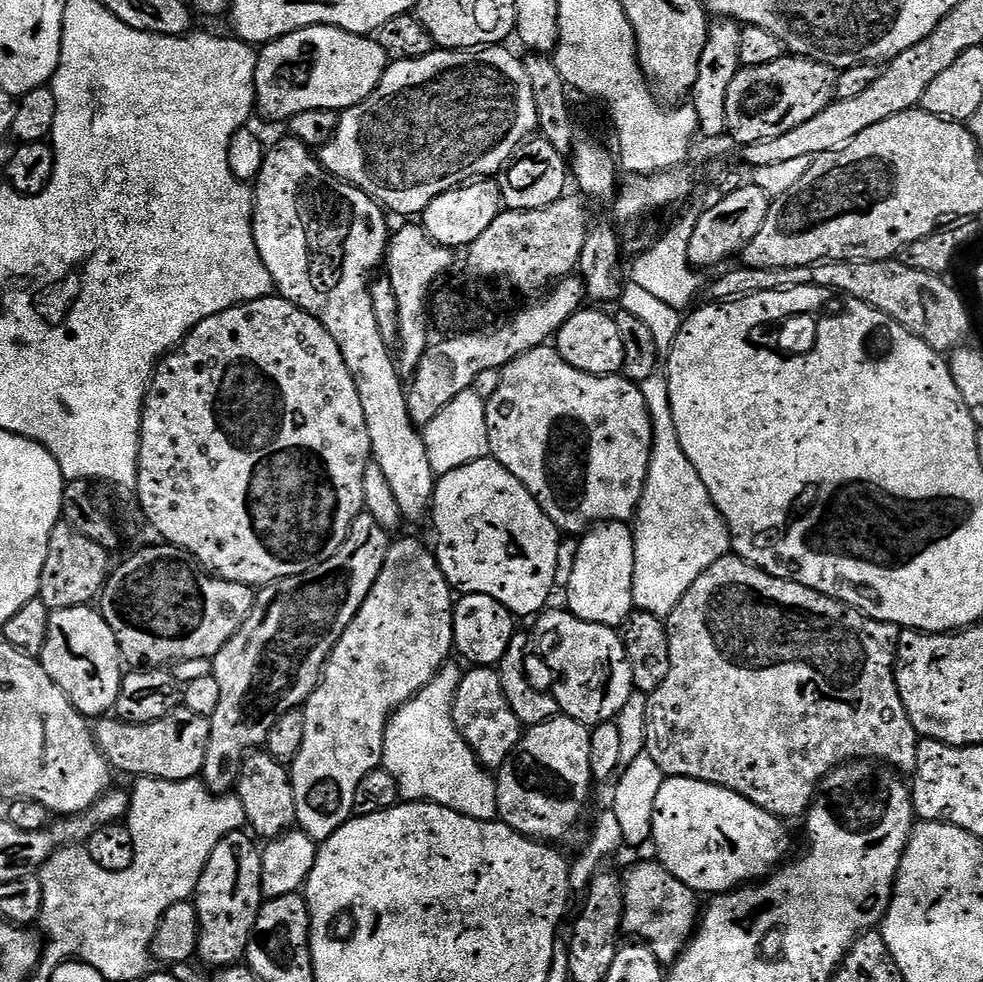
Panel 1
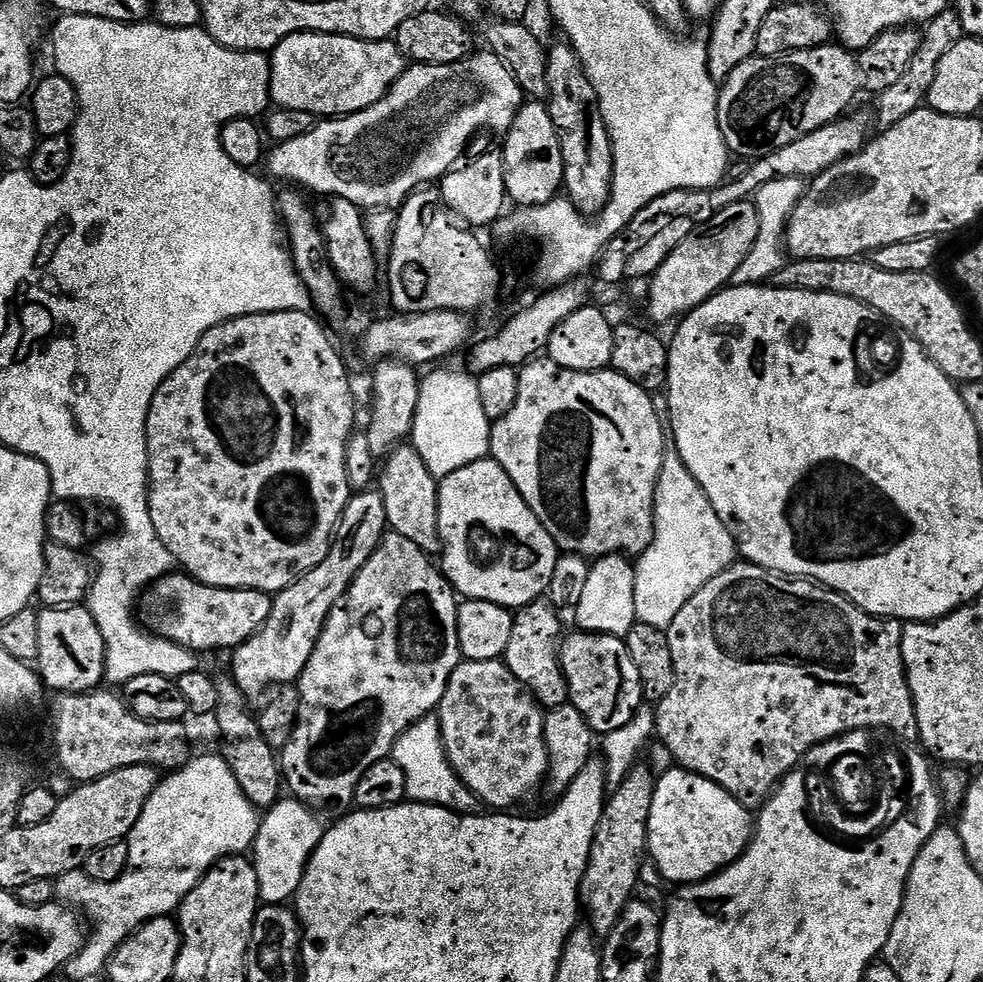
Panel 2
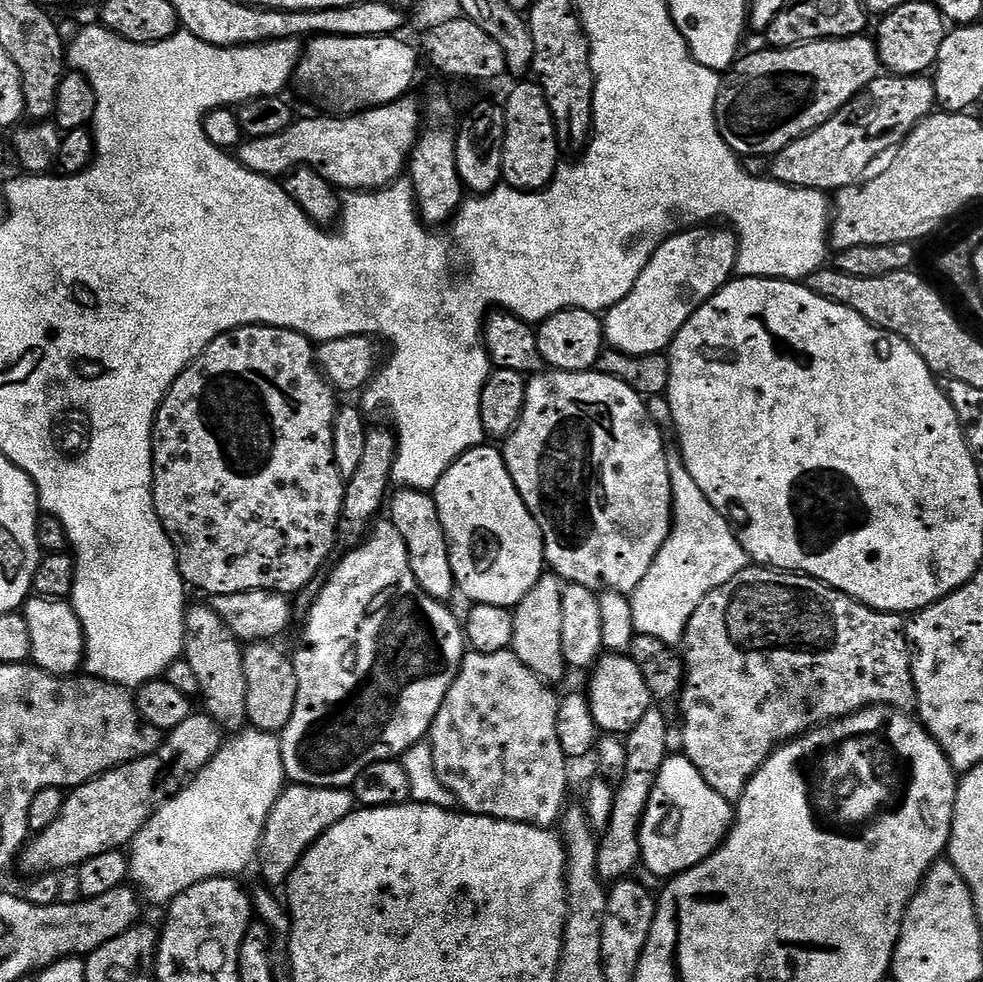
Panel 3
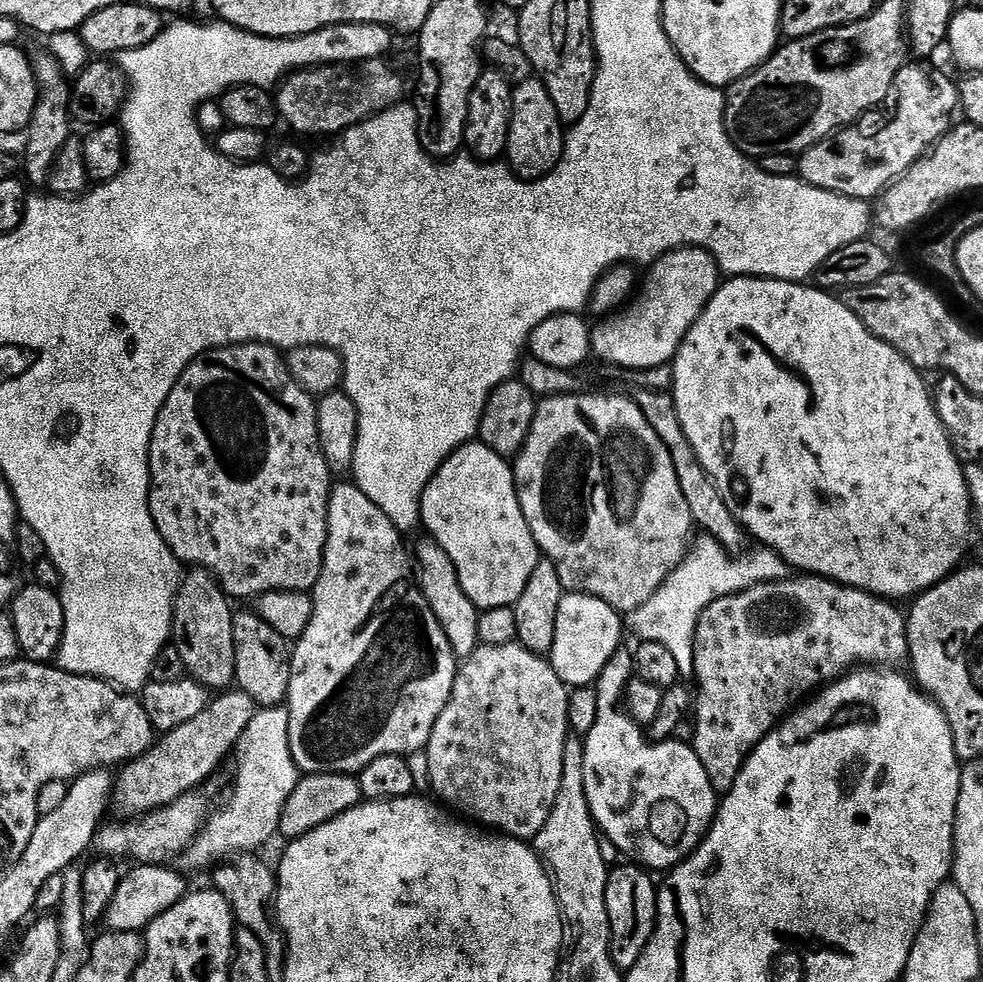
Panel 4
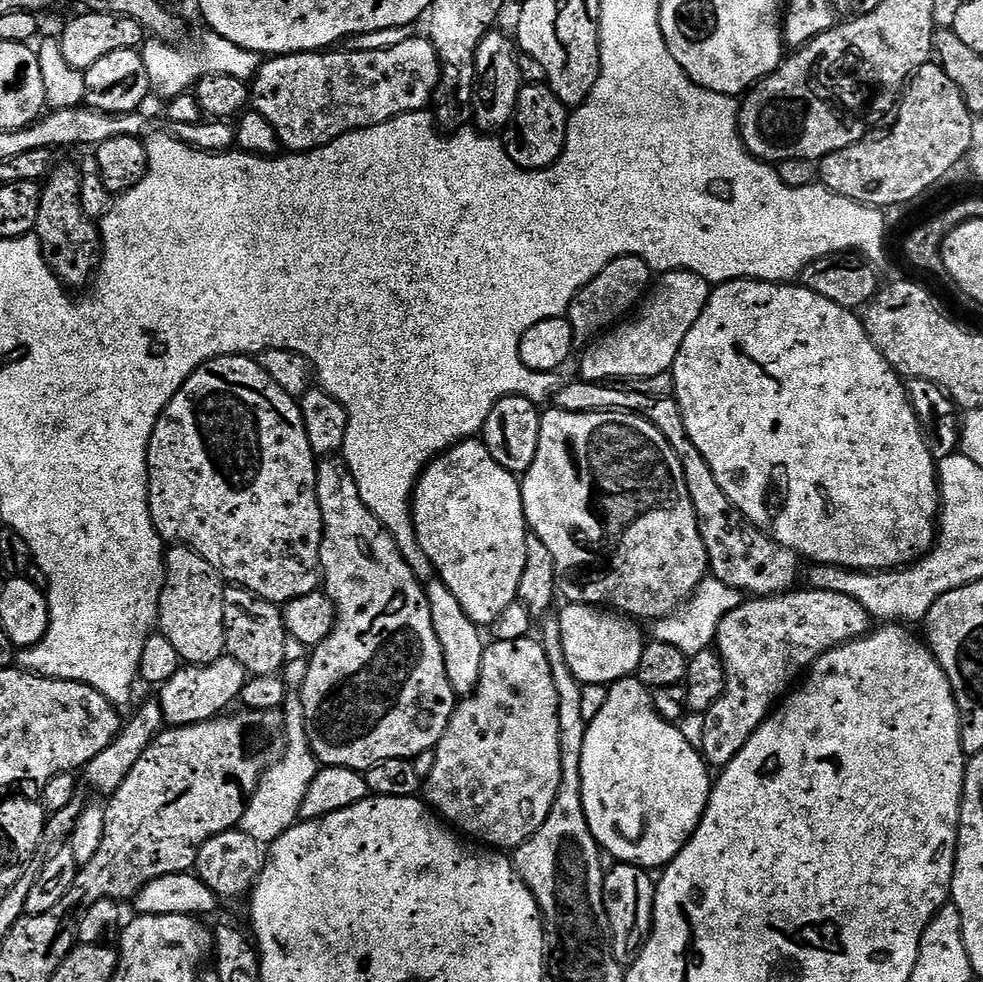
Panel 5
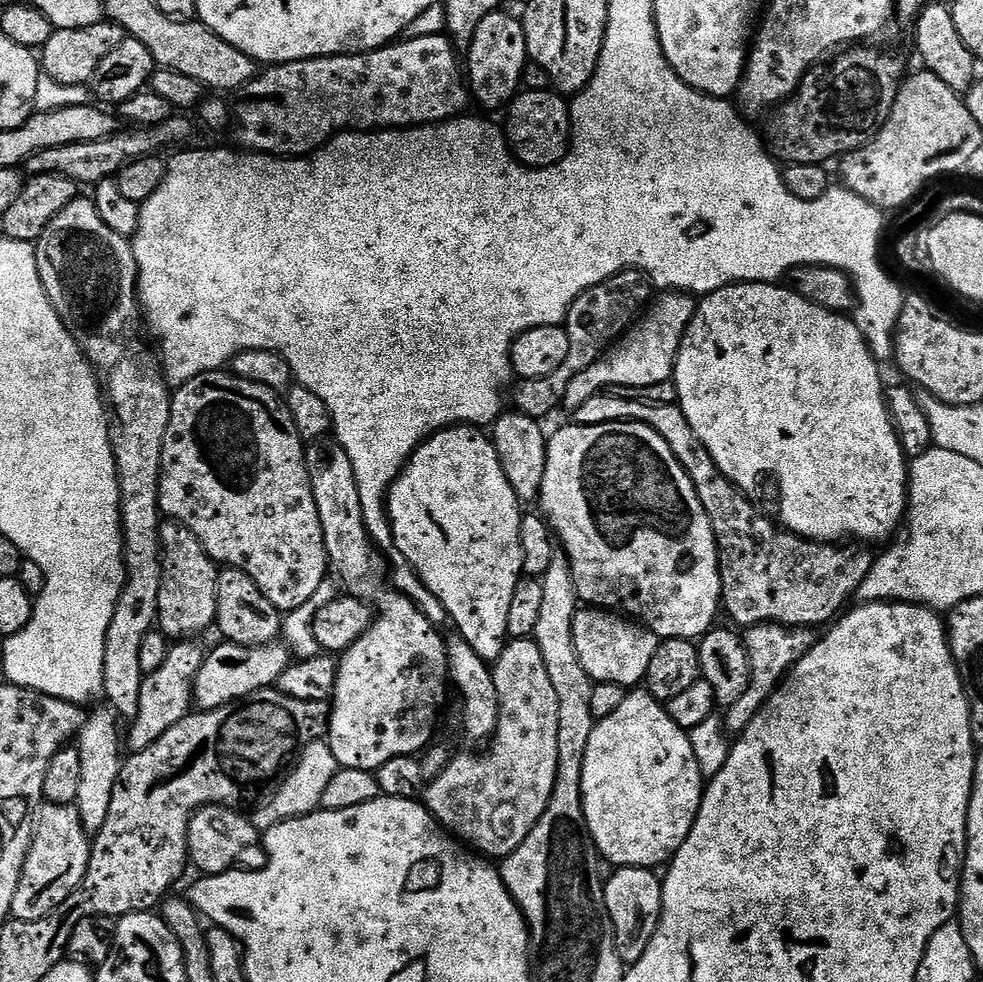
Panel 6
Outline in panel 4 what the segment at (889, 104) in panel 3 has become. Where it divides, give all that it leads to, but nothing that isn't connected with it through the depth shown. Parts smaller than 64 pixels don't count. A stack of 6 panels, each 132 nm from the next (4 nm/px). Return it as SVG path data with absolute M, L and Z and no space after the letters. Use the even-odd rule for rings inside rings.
M908 62L902 70L898 70L894 89L896 113L885 128L878 129L865 140L856 140L857 129L852 126L833 132L822 142L799 153L799 179L818 190L849 196L852 200L872 202L895 180L906 175L917 160L923 160L932 145L953 127L952 115L957 115L960 103L957 81L952 81L946 73L936 68L927 68L924 64L927 63Z

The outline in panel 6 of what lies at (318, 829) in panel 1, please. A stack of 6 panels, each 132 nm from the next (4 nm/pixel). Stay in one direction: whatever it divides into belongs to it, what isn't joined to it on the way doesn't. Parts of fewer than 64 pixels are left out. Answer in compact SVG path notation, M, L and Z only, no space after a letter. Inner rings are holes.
M328 438L323 442L309 443L306 455L329 565L334 566L334 572L340 575L339 583L348 587L345 588L347 595L368 601L374 609L374 619L366 634L362 634L362 638L358 638L358 642L354 642L354 646L347 648L339 657L340 669L330 701L326 739L341 768L375 773L382 762L390 762L390 758L399 756L415 756L433 743L432 735L436 732L436 723L440 720L448 688L450 692L448 659L444 649L446 640L443 635L440 637L441 629L420 613L414 601L386 583L386 560L366 530L364 503L360 501L350 454L346 454L346 450L342 450L335 439Z

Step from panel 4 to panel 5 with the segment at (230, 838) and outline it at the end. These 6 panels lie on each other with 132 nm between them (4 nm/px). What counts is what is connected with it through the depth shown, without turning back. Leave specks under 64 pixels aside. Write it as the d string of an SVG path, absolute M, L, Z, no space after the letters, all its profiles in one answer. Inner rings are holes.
M299 675L287 677L289 689L282 705L284 714L284 731L288 738L288 745L284 748L284 756L270 765L265 771L256 793L247 797L244 806L244 817L240 819L239 831L250 834L262 846L271 846L278 837L286 834L300 820L302 798L306 798L306 790L310 790L310 782L314 782L318 771L318 761L312 754L312 747L308 741L306 718L299 689L302 683Z

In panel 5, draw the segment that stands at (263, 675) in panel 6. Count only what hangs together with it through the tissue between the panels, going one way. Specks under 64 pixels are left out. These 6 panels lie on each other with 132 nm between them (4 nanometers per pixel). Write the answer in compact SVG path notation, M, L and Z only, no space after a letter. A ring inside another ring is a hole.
M225 654L209 664L190 664L182 666L170 682L159 685L158 699L164 715L165 725L173 728L201 724L207 720L215 720L217 716L227 713L240 699L240 691L244 689L250 677L232 656Z

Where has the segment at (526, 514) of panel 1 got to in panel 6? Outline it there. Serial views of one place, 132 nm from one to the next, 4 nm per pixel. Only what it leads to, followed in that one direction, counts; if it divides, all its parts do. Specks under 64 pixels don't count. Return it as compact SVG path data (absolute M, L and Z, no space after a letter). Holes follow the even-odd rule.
M453 426L444 429L443 432L433 432L423 444L417 446L416 453L410 457L406 467L401 470L398 479L388 489L386 507L388 509L388 521L392 523L391 543L402 554L402 558L406 558L406 562L410 562L410 566L416 571L418 578L422 578L426 590L430 590L430 594L434 594L434 598L438 598L438 602L442 602L442 606L446 606L449 621L453 625L456 623L455 631L466 642L470 642L470 646L474 646L474 654L478 654L478 658L483 660L495 662L502 654L504 645L509 639L506 618L510 615L510 602L514 599L514 590L524 576L524 551L520 537L522 501L516 496L506 474L503 472L502 462L499 461L498 450L493 441L487 435L484 437L480 432L483 431L476 426Z

